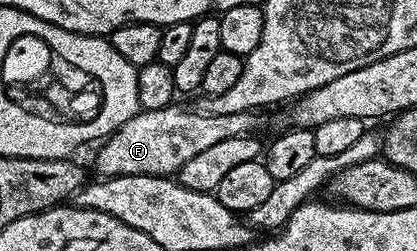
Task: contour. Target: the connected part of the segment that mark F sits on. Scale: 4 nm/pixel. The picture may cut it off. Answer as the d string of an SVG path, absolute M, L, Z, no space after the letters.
M175 103L159 109L142 109L128 123L111 133L97 146L98 154L94 165L102 177L119 177L120 175L156 175L169 177L176 175L188 159L200 155L207 147L220 143L220 139L245 137L255 132L259 114L237 113L236 115L212 115L199 113L193 108L181 109Z

